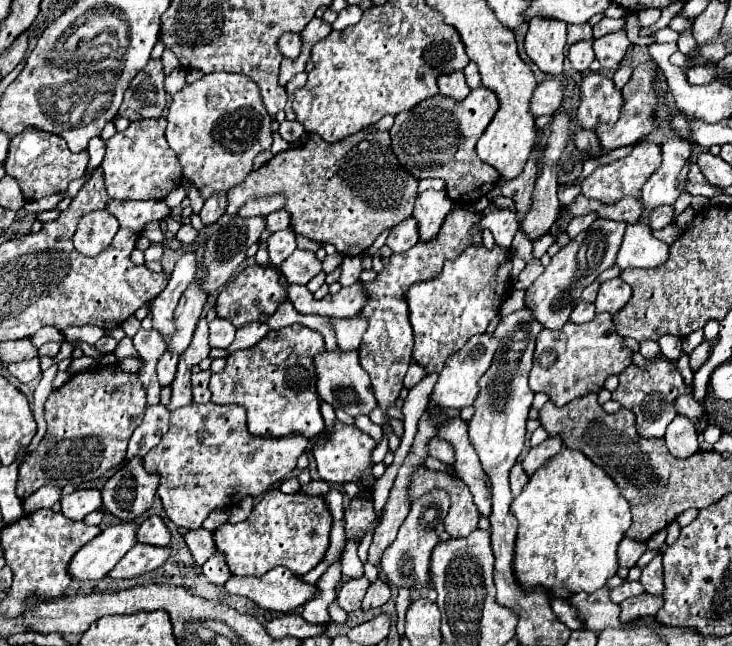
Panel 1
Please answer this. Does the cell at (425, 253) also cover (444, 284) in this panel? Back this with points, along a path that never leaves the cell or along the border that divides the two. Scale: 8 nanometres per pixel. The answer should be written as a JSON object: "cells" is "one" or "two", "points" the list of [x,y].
{"cells":"two","points":[[407,299],[407,291],[415,283],[436,279],[443,272],[444,264],[455,261],[468,247]]}

